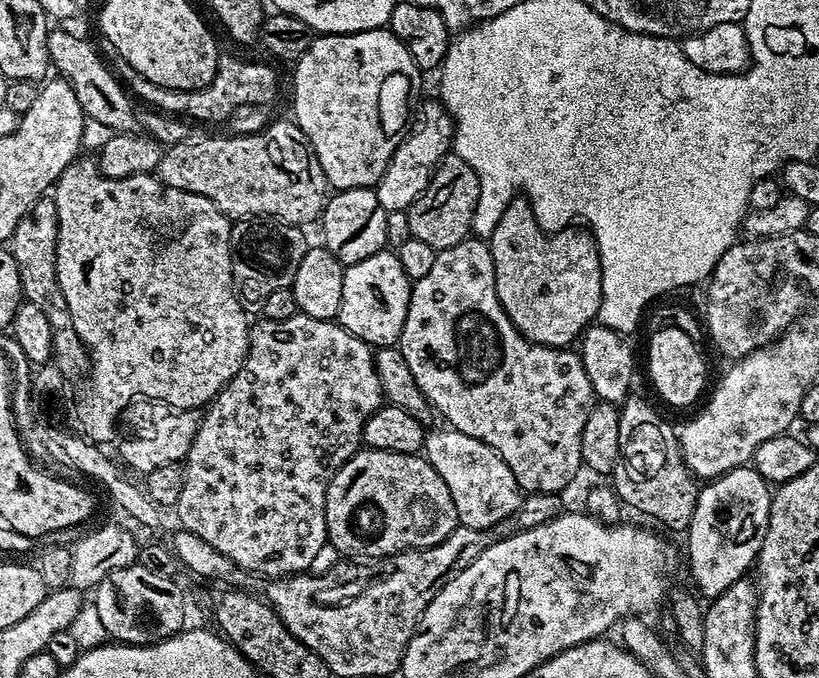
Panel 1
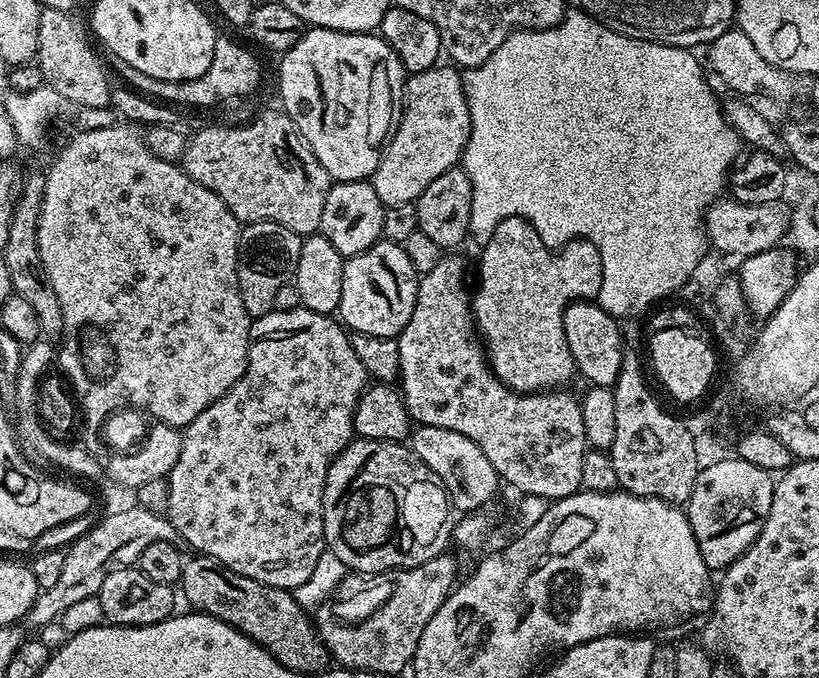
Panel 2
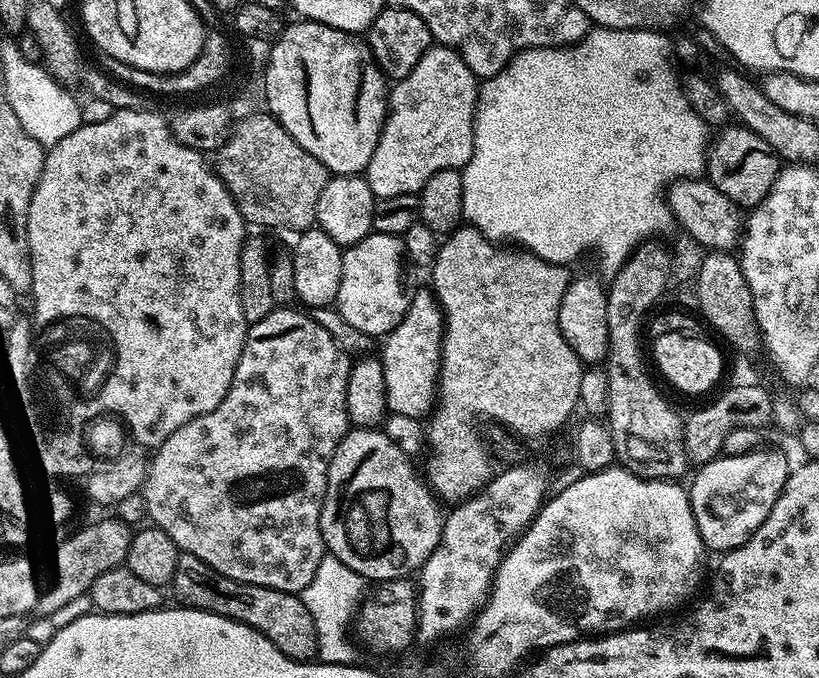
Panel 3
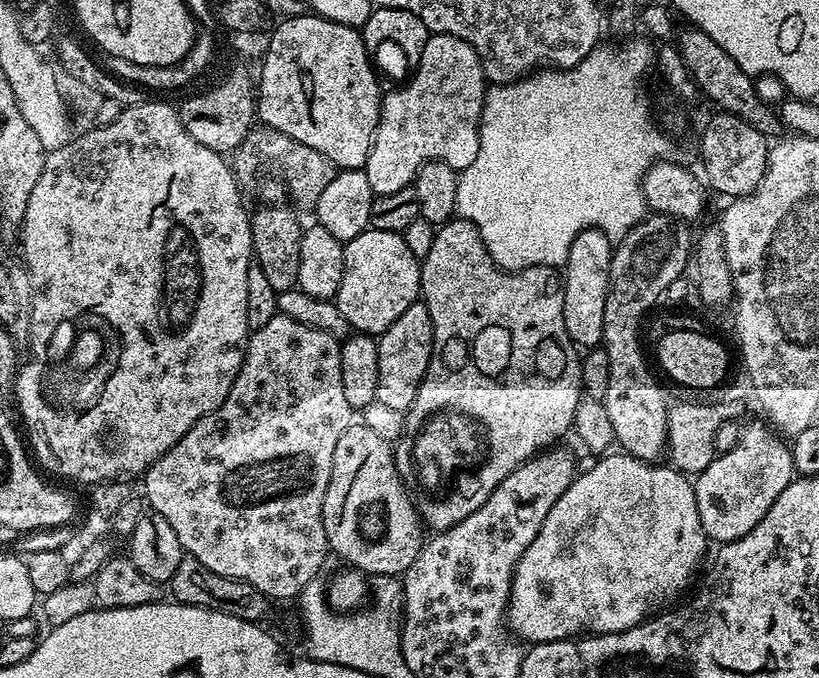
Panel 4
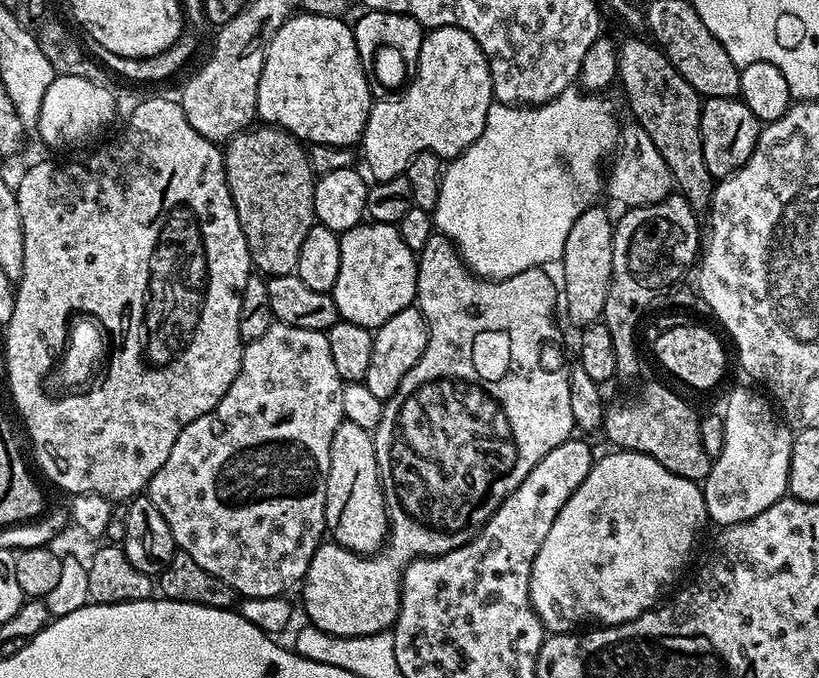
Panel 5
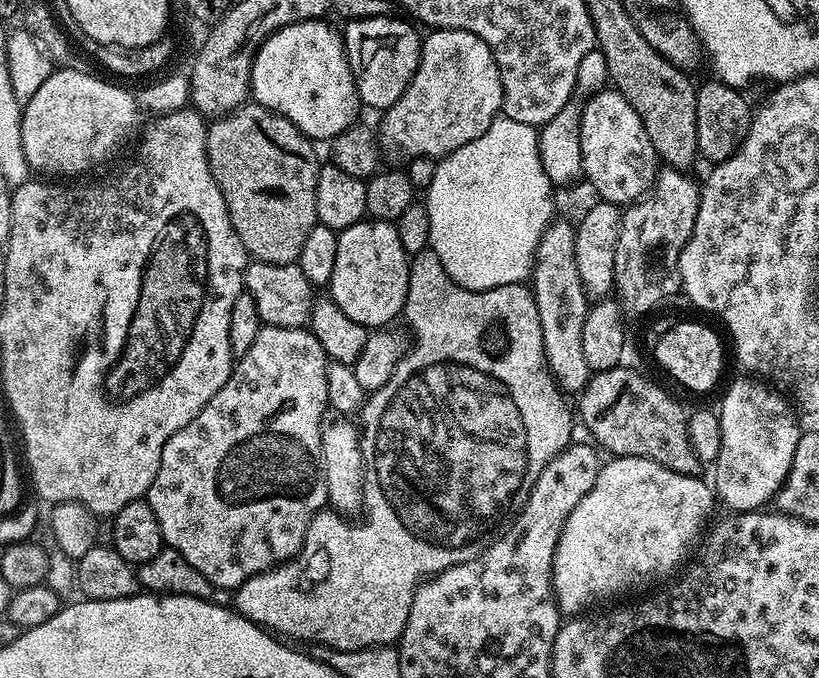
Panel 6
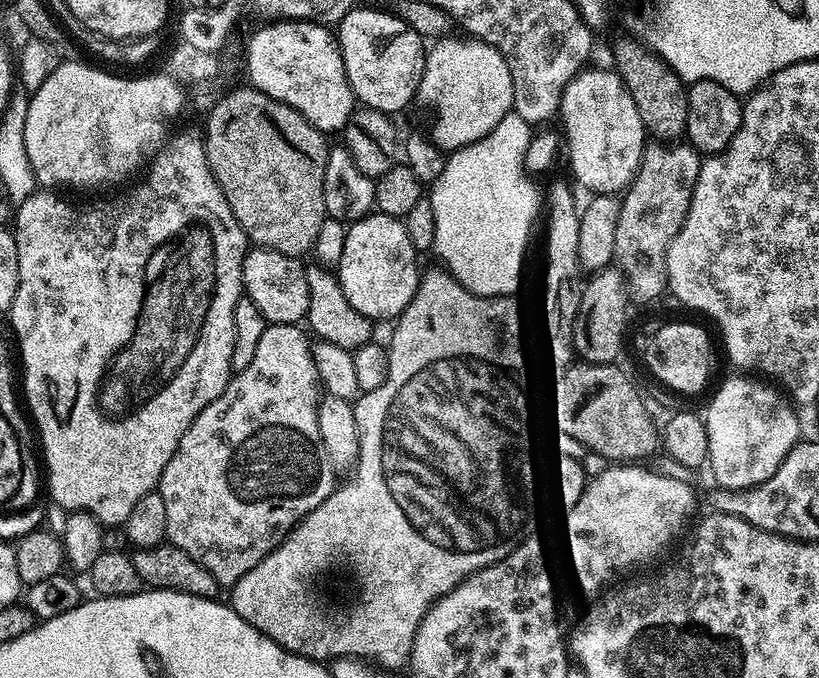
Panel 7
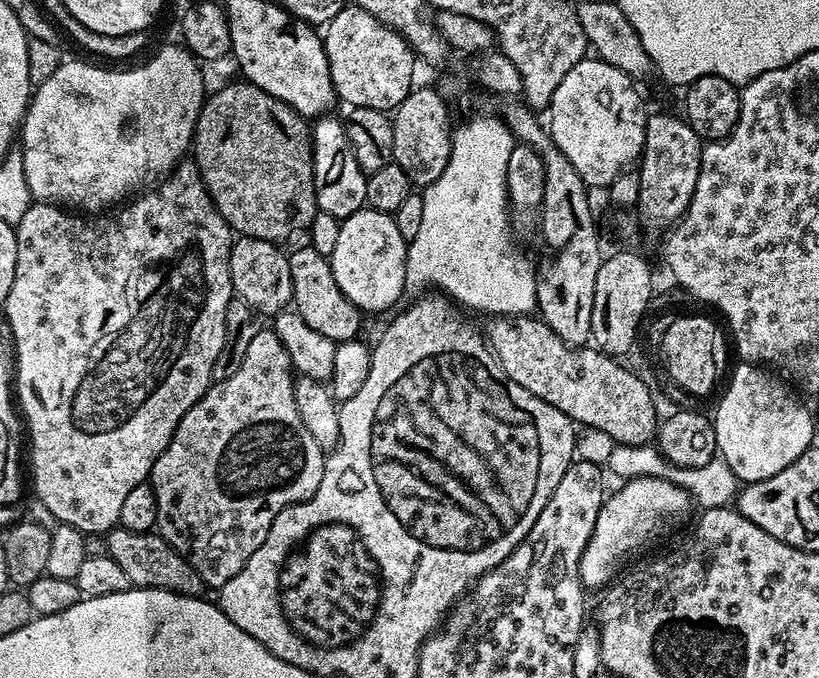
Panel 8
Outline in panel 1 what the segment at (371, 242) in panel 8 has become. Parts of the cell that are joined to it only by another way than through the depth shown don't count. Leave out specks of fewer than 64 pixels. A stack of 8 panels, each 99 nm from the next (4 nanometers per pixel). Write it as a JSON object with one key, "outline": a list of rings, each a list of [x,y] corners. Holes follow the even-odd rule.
{"outline":[[[385,250],[362,258],[362,262],[347,265],[342,282],[341,308],[338,323],[350,334],[364,340],[369,346],[391,348],[399,345],[402,326],[412,297],[413,281],[408,279],[395,251]]]}

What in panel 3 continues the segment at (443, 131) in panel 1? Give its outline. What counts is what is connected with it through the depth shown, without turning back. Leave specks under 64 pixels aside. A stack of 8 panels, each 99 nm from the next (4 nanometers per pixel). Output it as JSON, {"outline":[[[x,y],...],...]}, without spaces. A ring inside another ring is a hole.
{"outline":[[[433,46],[426,50],[426,54],[422,54],[422,58],[418,58],[418,66],[414,66],[414,70],[410,70],[410,74],[406,74],[406,78],[395,81],[391,85],[390,95],[388,97],[389,114],[384,122],[384,129],[378,138],[378,146],[374,146],[374,154],[370,158],[366,169],[366,179],[370,190],[375,194],[377,200],[382,198],[398,198],[398,194],[410,194],[415,196],[426,186],[426,182],[430,182],[430,178],[434,178],[434,174],[438,174],[438,170],[457,170],[463,169],[464,165],[470,162],[472,151],[474,150],[474,122],[476,121],[476,93],[478,91],[478,77],[470,70],[470,66],[466,66],[466,62],[462,62],[460,55],[453,48],[445,48],[443,46]]]}

